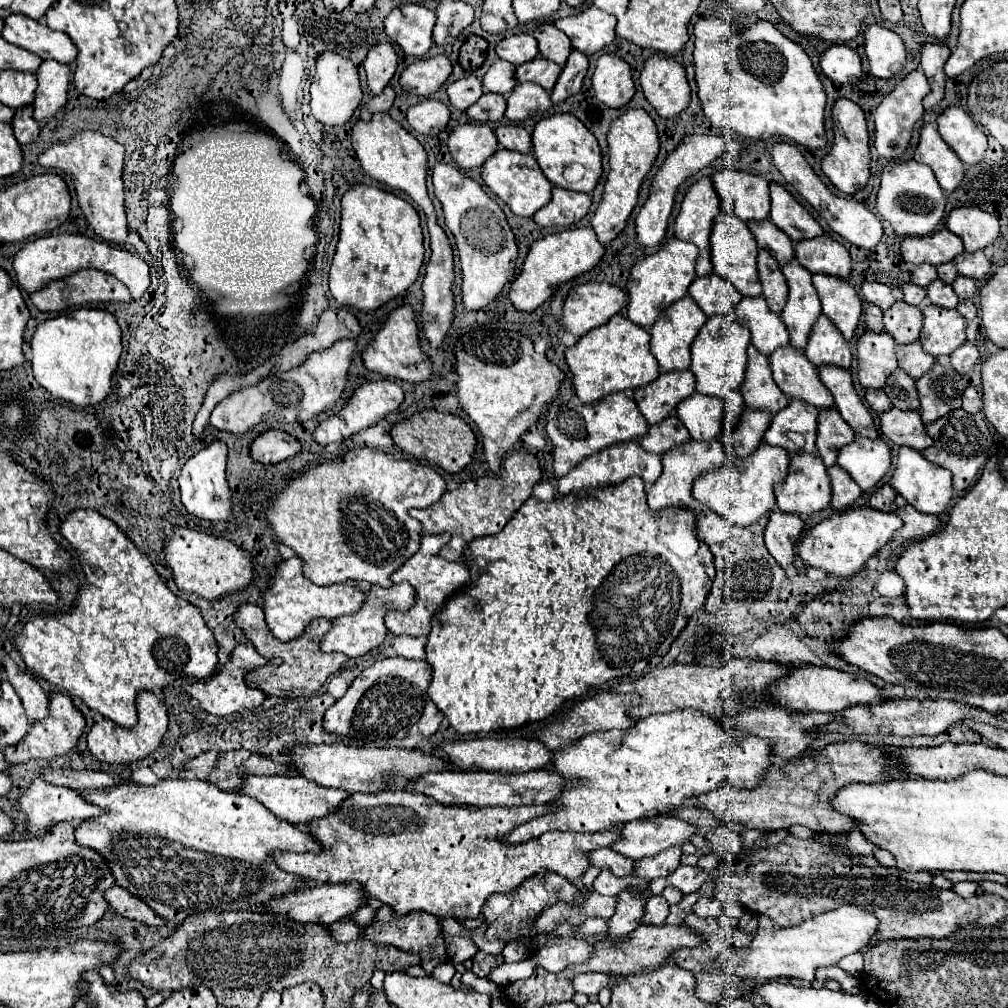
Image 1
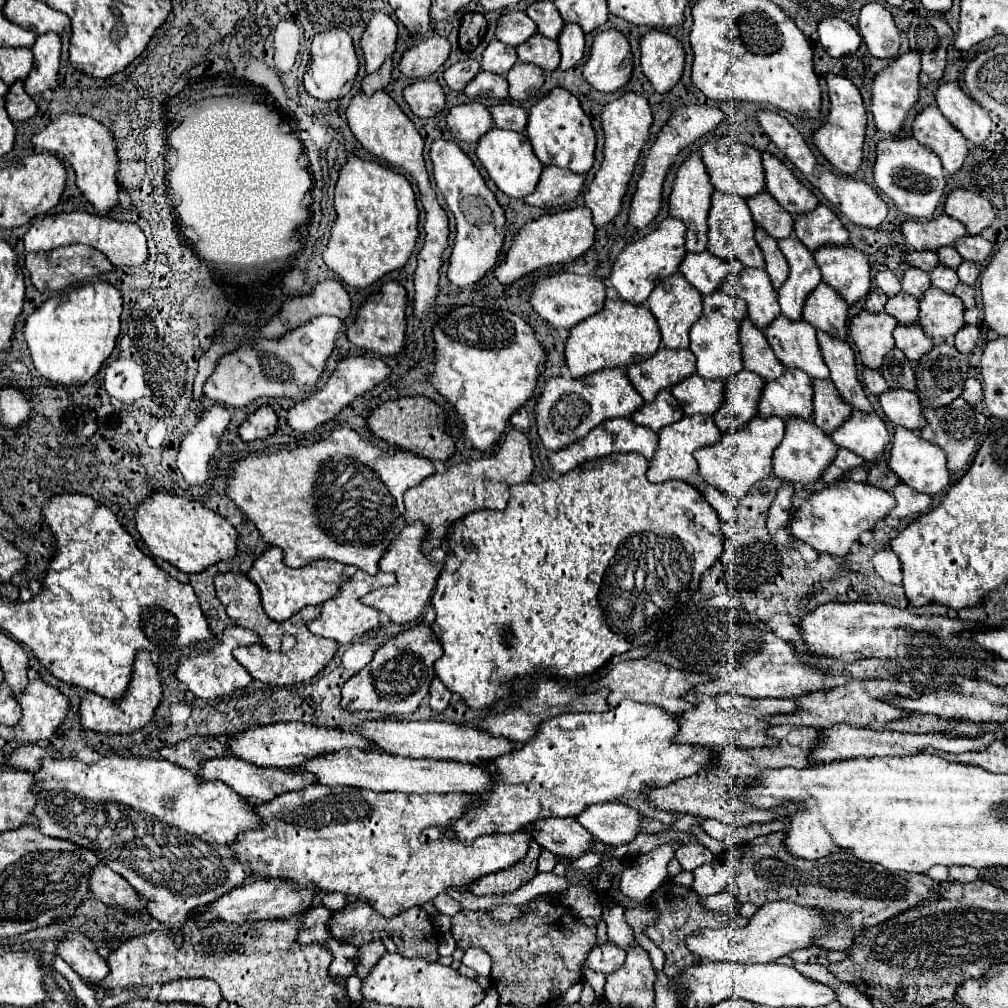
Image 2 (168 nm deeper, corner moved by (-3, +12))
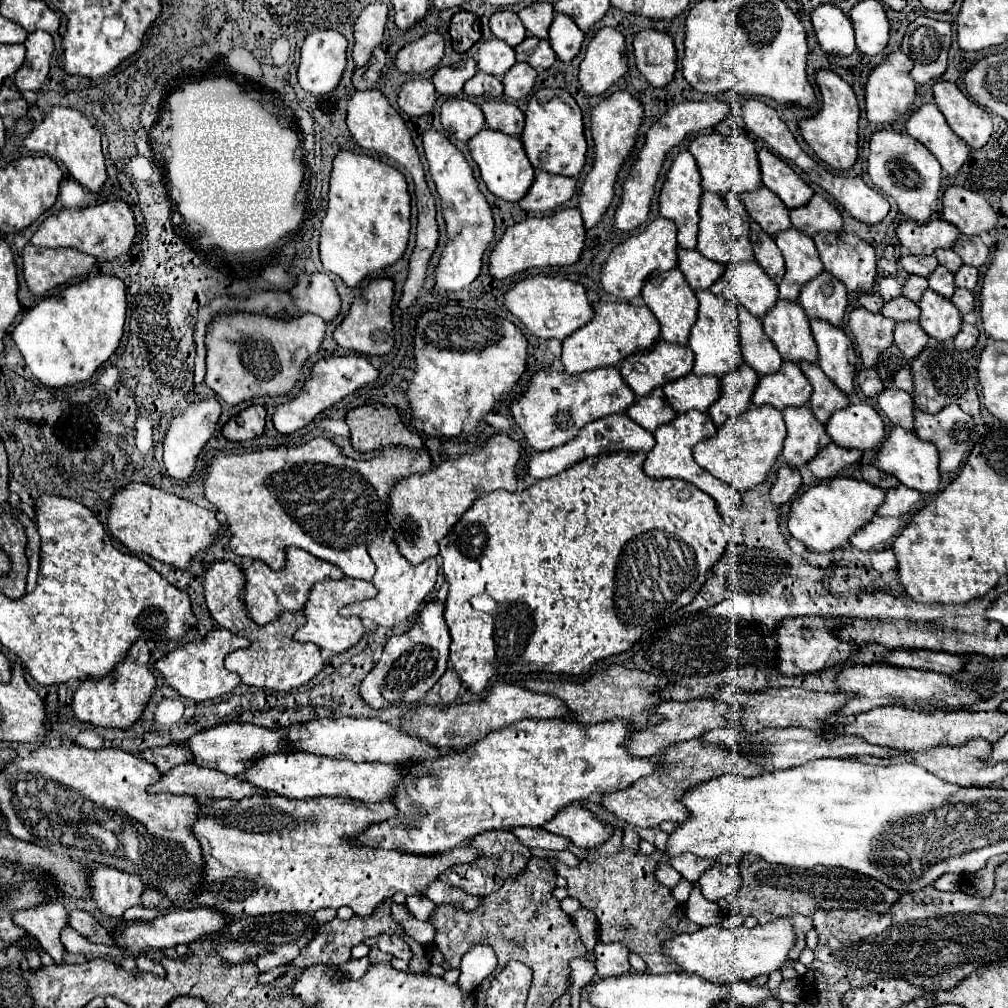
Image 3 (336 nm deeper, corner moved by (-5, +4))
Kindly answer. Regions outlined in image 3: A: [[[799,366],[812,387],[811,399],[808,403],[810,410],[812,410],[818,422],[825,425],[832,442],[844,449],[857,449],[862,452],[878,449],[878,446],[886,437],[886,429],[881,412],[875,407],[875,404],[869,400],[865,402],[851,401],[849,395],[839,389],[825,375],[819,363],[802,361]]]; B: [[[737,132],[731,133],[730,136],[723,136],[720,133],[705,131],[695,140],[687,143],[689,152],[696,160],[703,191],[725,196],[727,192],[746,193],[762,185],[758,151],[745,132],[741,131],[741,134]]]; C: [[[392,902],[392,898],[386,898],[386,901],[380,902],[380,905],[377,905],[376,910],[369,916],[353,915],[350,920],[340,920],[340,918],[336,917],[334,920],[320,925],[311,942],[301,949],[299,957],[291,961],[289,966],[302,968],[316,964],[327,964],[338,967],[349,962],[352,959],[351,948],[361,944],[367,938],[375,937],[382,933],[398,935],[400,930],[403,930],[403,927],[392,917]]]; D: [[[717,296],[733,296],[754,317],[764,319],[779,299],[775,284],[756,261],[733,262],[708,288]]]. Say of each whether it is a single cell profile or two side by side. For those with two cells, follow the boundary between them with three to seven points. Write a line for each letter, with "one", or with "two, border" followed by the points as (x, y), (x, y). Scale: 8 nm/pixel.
A: two, border (851, 401), (848, 405), (837, 409), (826, 420), (825, 424)
B: one
C: one
D: one

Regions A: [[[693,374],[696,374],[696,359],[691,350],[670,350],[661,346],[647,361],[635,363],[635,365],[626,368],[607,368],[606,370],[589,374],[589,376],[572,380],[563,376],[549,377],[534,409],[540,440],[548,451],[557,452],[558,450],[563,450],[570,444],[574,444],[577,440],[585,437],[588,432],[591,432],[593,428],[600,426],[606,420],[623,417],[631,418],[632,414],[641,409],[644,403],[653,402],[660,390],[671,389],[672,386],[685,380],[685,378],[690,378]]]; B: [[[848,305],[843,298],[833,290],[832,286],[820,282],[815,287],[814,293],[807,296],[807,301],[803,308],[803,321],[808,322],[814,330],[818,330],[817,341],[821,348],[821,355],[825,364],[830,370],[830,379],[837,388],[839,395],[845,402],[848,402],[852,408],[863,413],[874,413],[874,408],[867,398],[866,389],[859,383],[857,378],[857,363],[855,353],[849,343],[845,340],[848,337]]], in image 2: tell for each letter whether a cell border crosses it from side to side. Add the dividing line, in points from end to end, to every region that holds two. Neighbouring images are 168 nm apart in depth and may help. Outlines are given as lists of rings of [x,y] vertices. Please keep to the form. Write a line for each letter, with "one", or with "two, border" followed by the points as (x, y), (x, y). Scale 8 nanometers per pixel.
A: two, border (626, 368), (626, 375), (630, 383), (644, 402)
B: two, border (818, 331), (832, 336), (845, 341)

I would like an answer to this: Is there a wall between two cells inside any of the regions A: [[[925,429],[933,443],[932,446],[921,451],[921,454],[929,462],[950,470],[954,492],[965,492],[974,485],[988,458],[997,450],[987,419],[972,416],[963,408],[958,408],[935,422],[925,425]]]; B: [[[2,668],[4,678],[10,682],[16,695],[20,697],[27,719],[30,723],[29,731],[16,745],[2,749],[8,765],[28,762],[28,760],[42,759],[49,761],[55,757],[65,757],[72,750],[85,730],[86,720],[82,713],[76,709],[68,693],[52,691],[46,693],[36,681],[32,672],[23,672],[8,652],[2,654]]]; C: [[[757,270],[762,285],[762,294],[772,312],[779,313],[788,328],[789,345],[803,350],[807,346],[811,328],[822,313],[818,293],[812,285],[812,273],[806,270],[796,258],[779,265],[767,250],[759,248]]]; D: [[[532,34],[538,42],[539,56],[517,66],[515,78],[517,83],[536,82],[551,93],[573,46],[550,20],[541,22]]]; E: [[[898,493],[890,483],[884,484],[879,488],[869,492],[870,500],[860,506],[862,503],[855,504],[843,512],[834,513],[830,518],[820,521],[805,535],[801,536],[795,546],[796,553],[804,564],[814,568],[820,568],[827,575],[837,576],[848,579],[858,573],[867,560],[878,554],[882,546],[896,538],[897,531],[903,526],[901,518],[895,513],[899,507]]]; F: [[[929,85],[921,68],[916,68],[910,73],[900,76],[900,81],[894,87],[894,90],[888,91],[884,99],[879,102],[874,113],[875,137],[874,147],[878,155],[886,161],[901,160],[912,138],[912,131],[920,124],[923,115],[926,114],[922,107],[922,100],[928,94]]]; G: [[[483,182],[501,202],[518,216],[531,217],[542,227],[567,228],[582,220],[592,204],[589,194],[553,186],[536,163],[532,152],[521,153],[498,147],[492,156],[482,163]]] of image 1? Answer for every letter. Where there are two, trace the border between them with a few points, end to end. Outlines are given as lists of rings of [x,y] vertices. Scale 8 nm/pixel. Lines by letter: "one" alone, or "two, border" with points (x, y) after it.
A: one
B: two, border (48, 694), (47, 713), (39, 720), (30, 724)
C: two, border (780, 265), (779, 267), (786, 280), (788, 289), (786, 301), (780, 313)
D: two, border (539, 55), (551, 59), (563, 66)
E: two, border (867, 504), (882, 511), (894, 512)
F: one
G: two, border (553, 186), (550, 190), (550, 199), (531, 217)

